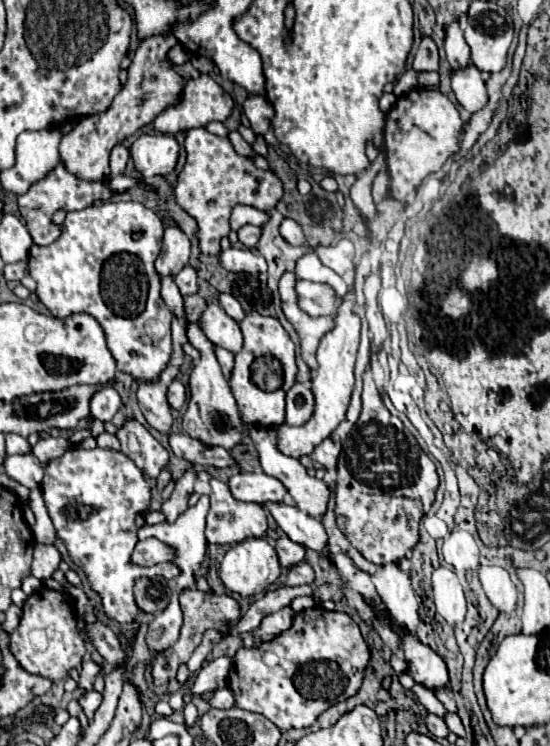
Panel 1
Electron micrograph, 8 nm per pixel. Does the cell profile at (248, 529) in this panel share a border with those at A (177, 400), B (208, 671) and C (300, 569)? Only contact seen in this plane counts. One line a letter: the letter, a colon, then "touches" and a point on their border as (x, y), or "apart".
A: apart
B: apart
C: apart

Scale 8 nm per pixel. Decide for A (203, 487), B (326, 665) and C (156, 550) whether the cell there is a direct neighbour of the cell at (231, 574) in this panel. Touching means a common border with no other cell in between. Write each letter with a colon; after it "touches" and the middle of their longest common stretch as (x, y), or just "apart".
A: apart
B: apart
C: apart

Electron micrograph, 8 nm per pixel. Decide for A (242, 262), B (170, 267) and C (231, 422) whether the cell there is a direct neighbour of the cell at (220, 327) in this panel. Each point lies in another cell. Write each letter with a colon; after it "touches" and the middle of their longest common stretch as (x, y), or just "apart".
A: apart
B: apart
C: touches (205, 333)

